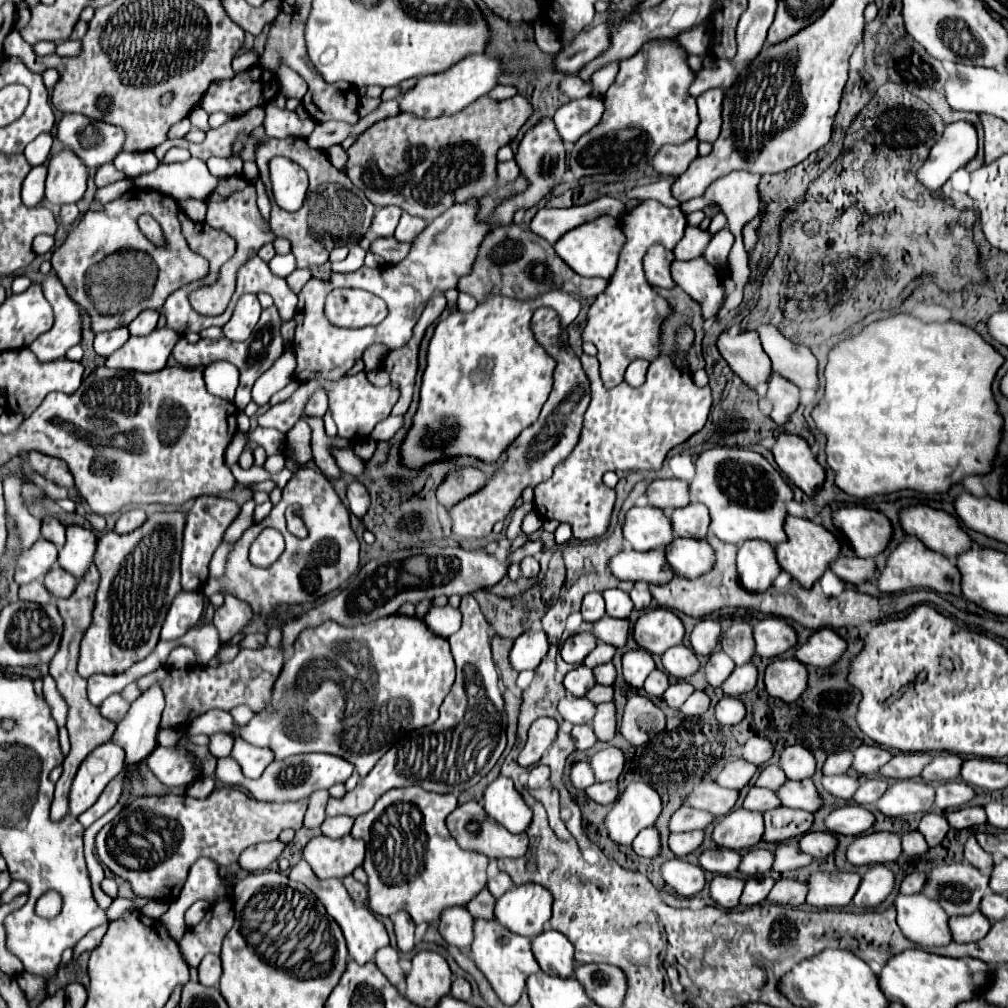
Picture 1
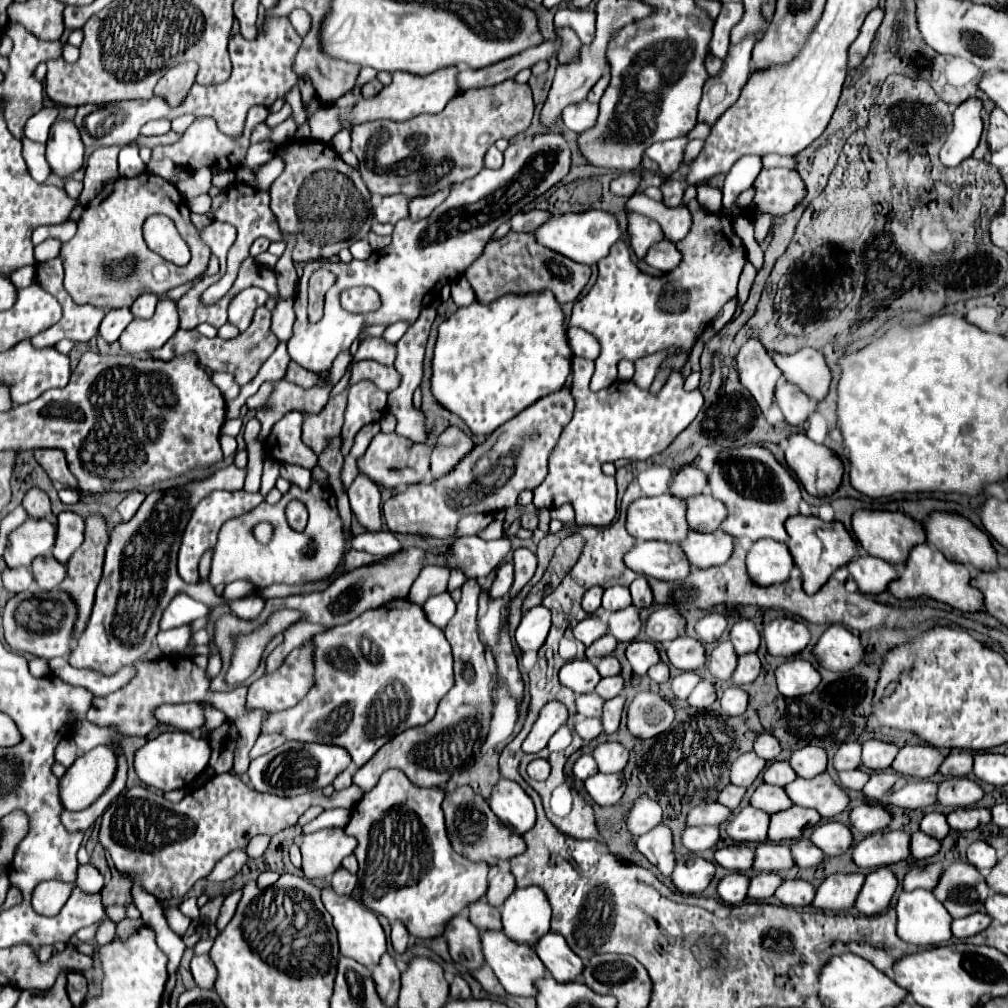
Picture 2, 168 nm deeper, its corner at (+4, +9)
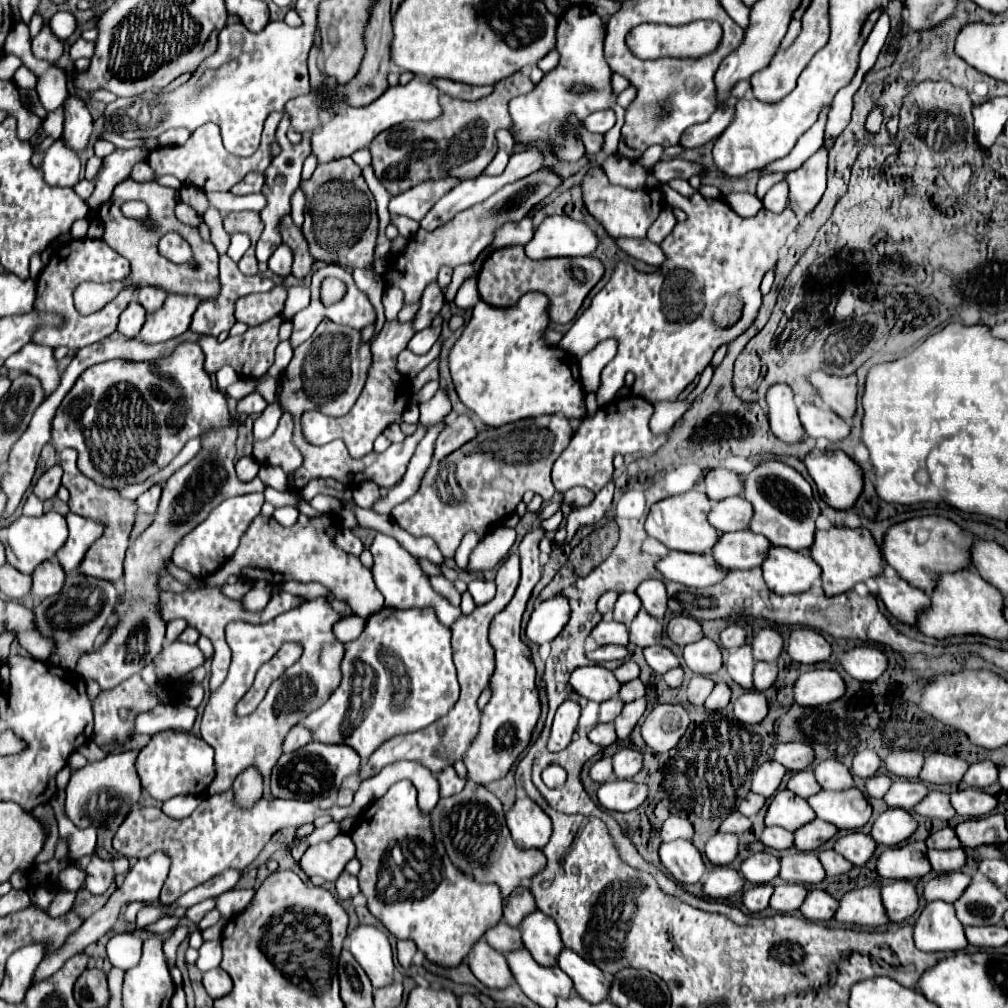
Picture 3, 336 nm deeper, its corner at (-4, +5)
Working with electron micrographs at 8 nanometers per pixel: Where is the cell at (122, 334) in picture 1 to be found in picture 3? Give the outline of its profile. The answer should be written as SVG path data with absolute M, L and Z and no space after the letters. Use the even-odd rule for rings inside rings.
M133 301L133 303L129 303L129 307L121 313L117 331L121 331L123 335L129 335L129 337L135 337L135 335L141 331L143 323L145 323L145 309L141 307L141 303Z

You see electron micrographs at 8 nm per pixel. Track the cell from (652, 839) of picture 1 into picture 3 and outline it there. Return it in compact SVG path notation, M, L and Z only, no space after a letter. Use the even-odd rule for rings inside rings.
M679 839L673 843L663 843L659 857L679 883L697 883L705 875L703 857L691 841Z

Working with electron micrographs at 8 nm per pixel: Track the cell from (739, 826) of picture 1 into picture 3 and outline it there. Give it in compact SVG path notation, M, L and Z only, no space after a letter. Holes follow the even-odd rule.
M765 827L761 833L761 843L773 849L791 849L793 847L793 833L781 827Z

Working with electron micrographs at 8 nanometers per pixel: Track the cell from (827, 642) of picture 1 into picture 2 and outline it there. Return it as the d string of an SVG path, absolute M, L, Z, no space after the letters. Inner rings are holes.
M831 625L813 647L813 657L817 663L829 671L845 671L853 663L861 661L863 647L859 637L855 637L843 625Z

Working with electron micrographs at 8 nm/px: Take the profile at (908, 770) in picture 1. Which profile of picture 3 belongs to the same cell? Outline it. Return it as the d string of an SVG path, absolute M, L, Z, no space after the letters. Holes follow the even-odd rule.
M929 755L925 759L925 767L919 775L921 781L925 783L935 783L935 785L945 785L945 783L961 783L965 771L969 769L969 763L953 757L953 755Z

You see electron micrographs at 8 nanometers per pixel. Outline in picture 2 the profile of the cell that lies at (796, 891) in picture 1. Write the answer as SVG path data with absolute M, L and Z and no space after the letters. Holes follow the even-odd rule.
M783 879L783 883L775 891L775 899L783 905L805 907L813 901L813 889L815 887L803 879Z

